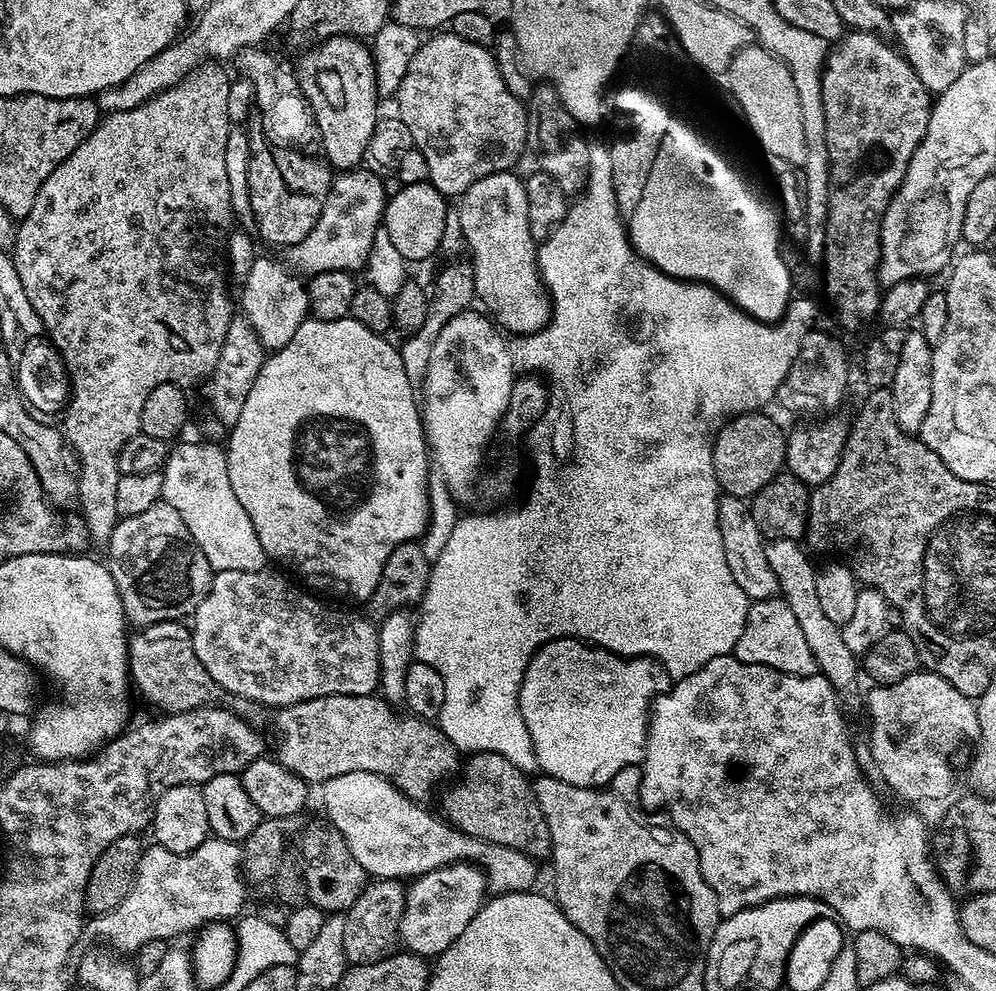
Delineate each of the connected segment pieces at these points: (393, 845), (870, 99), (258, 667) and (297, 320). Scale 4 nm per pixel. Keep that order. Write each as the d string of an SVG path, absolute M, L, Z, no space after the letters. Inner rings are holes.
M373 772L338 774L319 785L318 792L320 808L328 815L327 823L343 840L344 847L350 850L357 869L361 873L369 872L369 877L381 880L395 880L405 878L404 876L415 878L444 868L447 864L478 862L486 877L487 887L493 893L526 892L535 885L532 883L536 880L537 861L533 857L501 844L489 844L486 840L479 840L477 836L468 836L451 823L445 822L439 815L431 816L424 806L405 796L389 777L379 776Z
M852 30L843 37L829 51L827 59L823 63L821 77L822 100L825 117L824 140L828 143L828 163L830 165L831 184L828 189L828 220L824 224L824 258L822 261L822 292L828 295L828 300L832 303L832 308L836 311L836 316L848 328L860 328L863 324L868 324L873 319L877 319L880 304L882 301L882 285L876 275L876 268L880 265L880 223L884 220L884 211L888 209L888 204L892 201L892 195L900 189L900 183L904 180L906 170L910 166L910 160L914 158L914 150L924 141L924 135L928 130L932 105L934 103L933 93L922 84L918 74L912 68L903 51L899 47L888 45L889 41L883 36L876 36L872 32L859 32Z
M226 570L213 575L206 598L190 620L194 654L198 654L198 662L206 666L210 678L214 678L225 693L257 705L287 706L323 696L373 695L380 682L377 625L367 615L355 616L352 612L331 608L311 591L295 588L286 577L268 571Z
M262 254L250 266L248 275L243 277L244 289L240 292L240 300L238 296L238 304L239 307L240 304L244 307L243 315L265 350L284 348L286 342L294 338L300 323L309 319L308 289L305 281L299 275L291 275L279 272Z

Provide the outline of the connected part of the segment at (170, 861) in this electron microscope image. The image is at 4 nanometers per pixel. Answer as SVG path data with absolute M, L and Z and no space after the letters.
M209 838L202 842L202 846L187 852L185 856L174 854L159 846L151 847L145 847L141 851L136 881L130 894L126 894L126 898L122 898L122 902L114 910L87 921L87 931L92 931L96 936L104 936L105 942L109 944L105 945L109 949L120 954L128 954L124 952L135 954L143 943L155 939L168 942L172 940L171 936L180 936L191 928L200 930L213 921L228 922L241 915L240 907L244 904L246 881L240 871L242 848L239 843Z

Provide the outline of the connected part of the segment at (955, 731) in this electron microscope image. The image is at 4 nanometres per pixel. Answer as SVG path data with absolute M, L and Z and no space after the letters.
M927 670L870 690L870 752L883 780L896 795L910 802L946 797L952 788L952 754L963 740L974 742L980 737L973 699Z

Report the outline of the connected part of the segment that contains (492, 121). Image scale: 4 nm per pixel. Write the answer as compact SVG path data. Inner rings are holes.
M444 34L429 35L432 37L429 40L427 37L421 43L419 50L414 54L414 58L406 70L406 76L402 78L400 88L396 91L394 103L400 107L400 111L398 111L399 120L409 127L415 151L420 151L420 156L424 159L425 166L428 167L427 179L445 198L452 198L452 196L453 198L459 198L463 196L465 190L471 184L478 182L478 178L486 178L495 172L506 172L517 167L515 165L516 159L522 154L525 155L528 147L528 113L526 111L525 101L520 100L514 94L510 94L510 90L506 86L506 82L496 65L496 57L489 49L451 34L445 34L445 36L440 35Z

